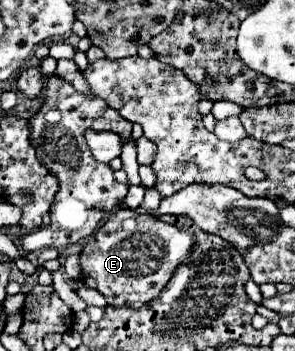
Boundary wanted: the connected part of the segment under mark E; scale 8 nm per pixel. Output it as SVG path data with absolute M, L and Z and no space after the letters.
M117 209L117 213L111 215L85 243L81 251L81 277L87 287L105 295L107 305L139 309L161 293L175 267L189 257L191 247L193 233L163 223L155 215Z

